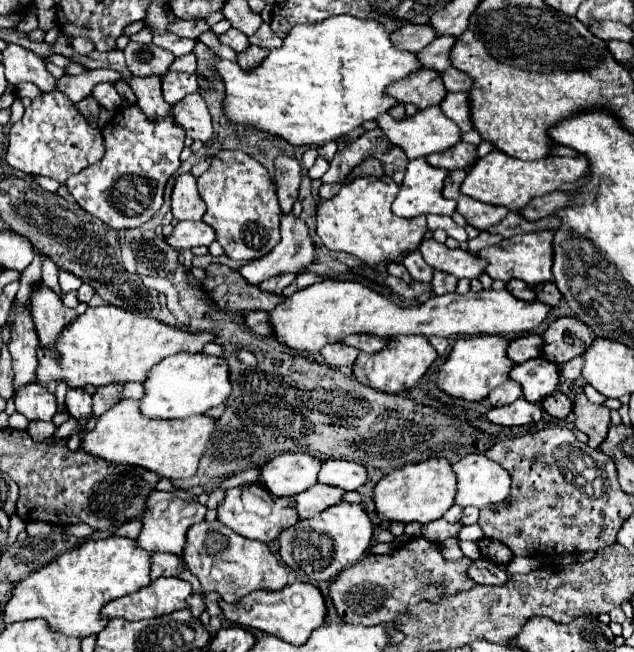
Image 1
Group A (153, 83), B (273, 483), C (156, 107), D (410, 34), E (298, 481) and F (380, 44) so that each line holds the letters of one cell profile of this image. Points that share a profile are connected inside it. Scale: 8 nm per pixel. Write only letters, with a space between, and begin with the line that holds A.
A C
B E
D
F

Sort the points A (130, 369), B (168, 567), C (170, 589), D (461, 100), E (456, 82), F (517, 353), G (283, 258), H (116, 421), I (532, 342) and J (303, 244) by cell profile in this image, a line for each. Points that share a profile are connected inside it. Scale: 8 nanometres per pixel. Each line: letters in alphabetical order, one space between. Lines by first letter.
A
B
C
D
E
F I
G J
H

